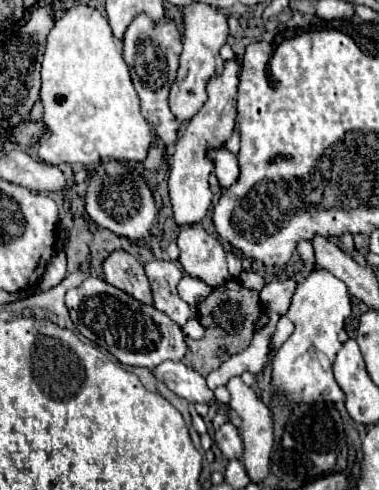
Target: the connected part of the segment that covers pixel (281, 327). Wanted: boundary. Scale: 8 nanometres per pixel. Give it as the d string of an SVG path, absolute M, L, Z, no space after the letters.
M282 315L280 321L278 321L278 325L276 325L276 331L274 331L272 337L270 337L270 353L268 353L268 361L272 361L272 357L278 353L278 349L282 347L282 343L292 335L292 331L294 331L292 321L290 321L286 315Z

